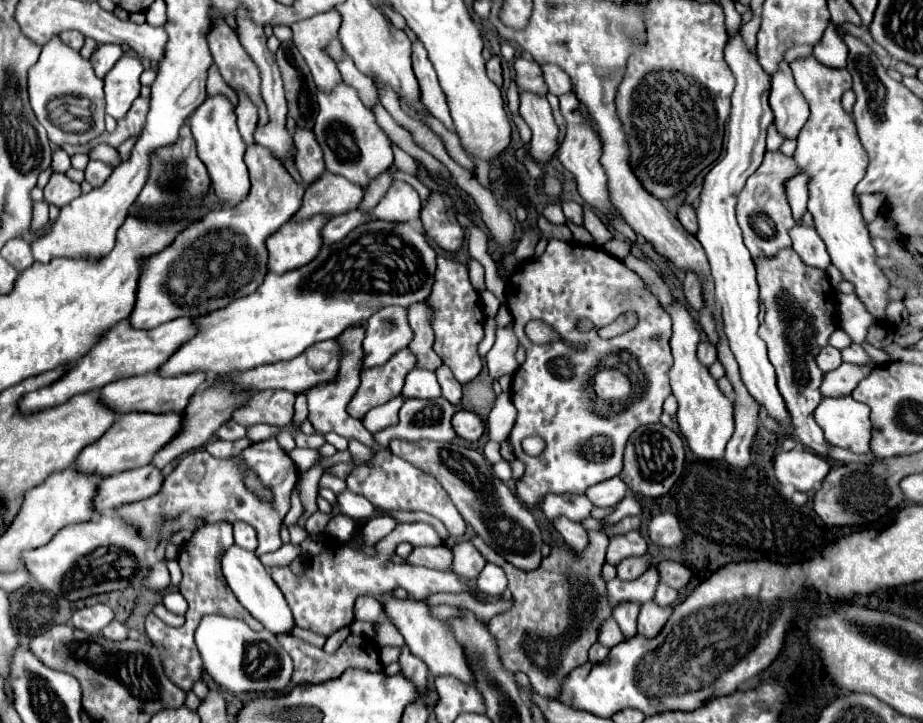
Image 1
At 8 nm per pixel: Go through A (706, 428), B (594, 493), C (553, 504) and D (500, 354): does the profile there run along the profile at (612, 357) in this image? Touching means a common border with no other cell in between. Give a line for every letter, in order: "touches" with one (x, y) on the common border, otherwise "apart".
A: touches (670, 349)
B: touches (600, 481)
C: touches (560, 493)
D: touches (515, 334)

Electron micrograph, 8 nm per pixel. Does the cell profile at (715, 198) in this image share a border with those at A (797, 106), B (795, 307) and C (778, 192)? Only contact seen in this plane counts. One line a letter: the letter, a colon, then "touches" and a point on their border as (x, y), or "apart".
A: touches (769, 102)
B: touches (766, 346)
C: touches (735, 206)

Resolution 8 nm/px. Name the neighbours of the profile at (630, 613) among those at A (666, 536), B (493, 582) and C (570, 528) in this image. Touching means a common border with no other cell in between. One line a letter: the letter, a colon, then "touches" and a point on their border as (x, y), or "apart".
A: apart
B: apart
C: apart

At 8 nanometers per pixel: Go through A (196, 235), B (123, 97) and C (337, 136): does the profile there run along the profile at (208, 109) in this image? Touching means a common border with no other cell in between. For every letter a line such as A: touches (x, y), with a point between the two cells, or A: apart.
A: touches (248, 178)
B: apart
C: apart

